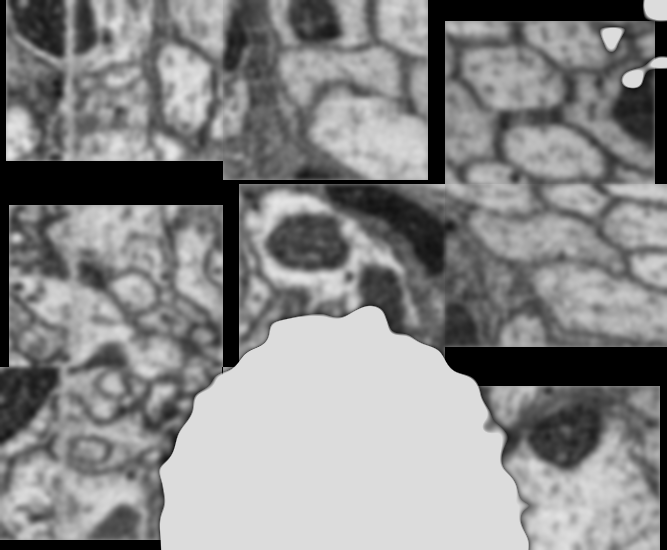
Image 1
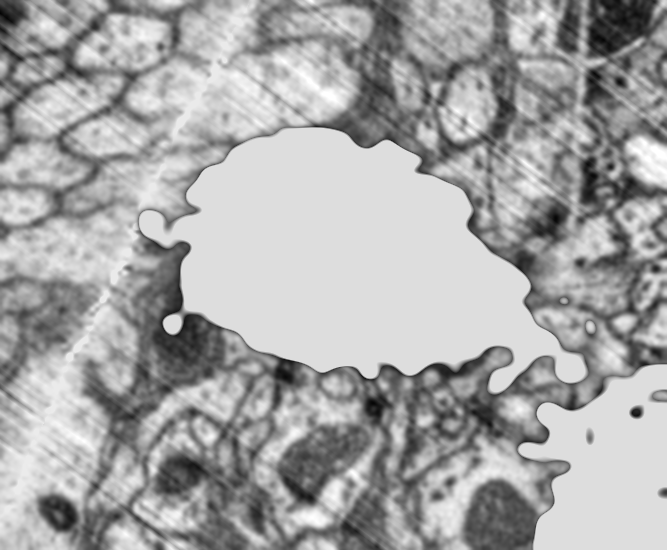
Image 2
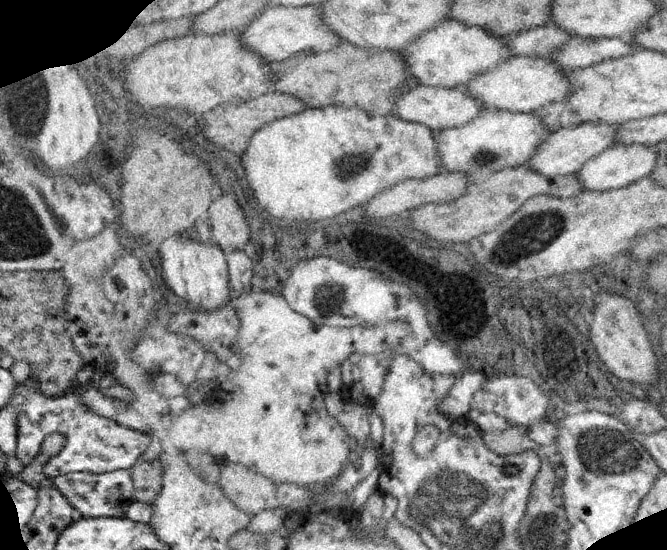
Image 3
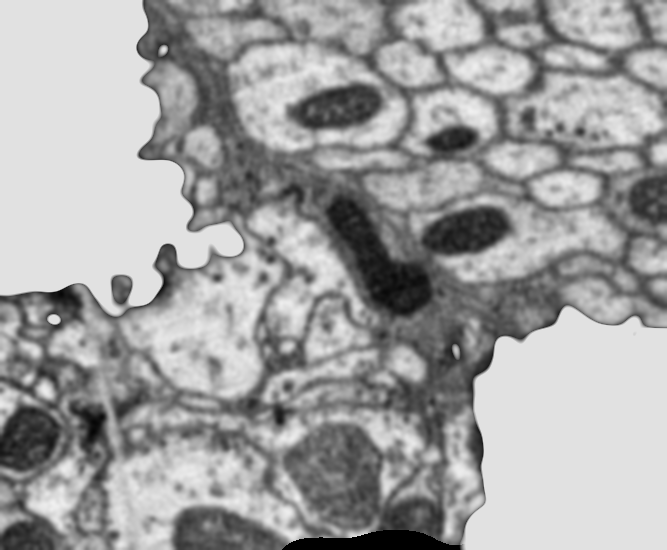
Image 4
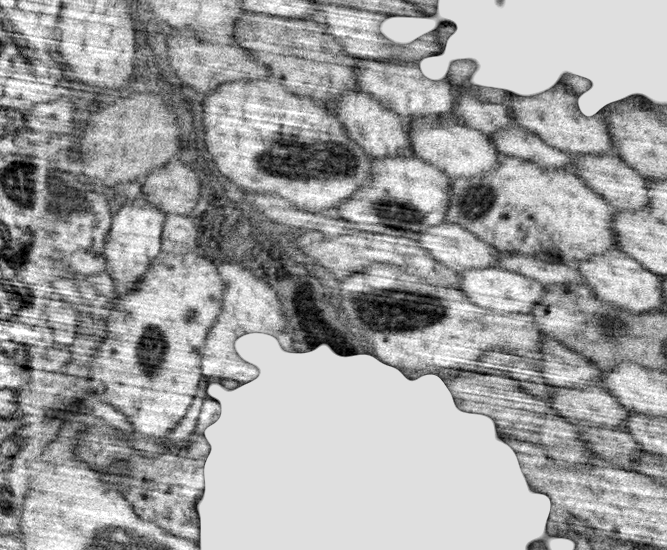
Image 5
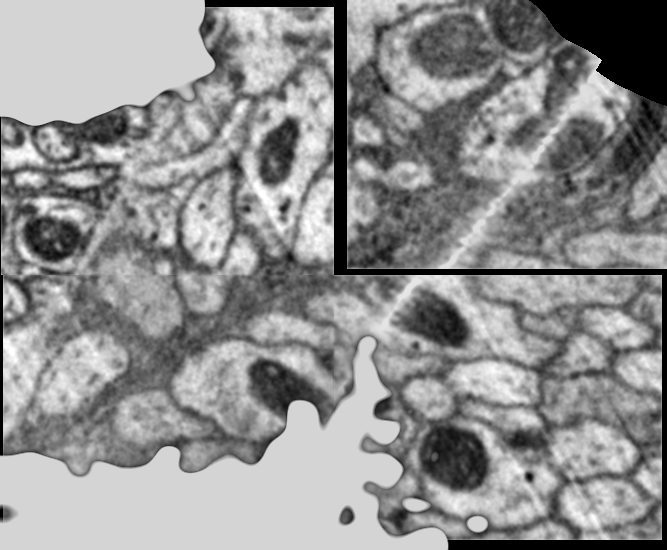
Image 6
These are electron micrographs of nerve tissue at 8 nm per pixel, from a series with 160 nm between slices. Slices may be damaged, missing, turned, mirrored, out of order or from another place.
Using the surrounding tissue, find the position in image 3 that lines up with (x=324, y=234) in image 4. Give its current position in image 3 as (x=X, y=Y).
(x=366, y=293)

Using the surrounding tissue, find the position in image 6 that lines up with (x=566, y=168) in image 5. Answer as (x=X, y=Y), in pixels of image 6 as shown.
(x=517, y=532)

